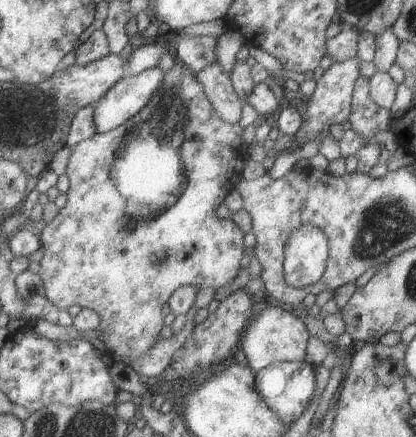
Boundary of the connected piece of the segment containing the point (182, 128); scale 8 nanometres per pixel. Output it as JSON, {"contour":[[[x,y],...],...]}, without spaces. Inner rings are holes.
{"contour":[[[178,57],[175,58],[173,66],[165,71],[165,78],[161,87],[153,95],[153,99],[141,109],[140,113],[131,117],[120,127],[103,134],[94,134],[91,138],[81,141],[78,145],[71,146],[71,155],[66,167],[67,177],[70,179],[68,189],[68,200],[66,205],[60,210],[58,217],[46,223],[41,240],[45,244],[44,255],[40,260],[40,275],[43,277],[47,296],[52,303],[62,309],[70,305],[80,305],[83,308],[92,308],[101,315],[100,325],[96,331],[105,347],[116,356],[137,360],[145,356],[152,346],[158,341],[160,331],[164,327],[164,313],[162,307],[169,303],[170,296],[182,286],[212,287],[214,290],[222,285],[228,285],[234,281],[238,269],[240,269],[240,259],[242,259],[242,231],[234,225],[231,218],[216,217],[216,209],[224,204],[226,195],[235,189],[235,186],[242,181],[242,169],[249,159],[247,146],[242,141],[242,128],[238,122],[228,123],[224,121],[215,110],[213,103],[206,93],[204,85],[200,83],[195,71],[186,65]]]}

